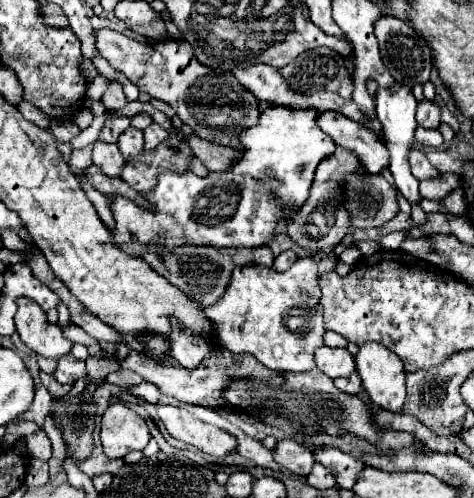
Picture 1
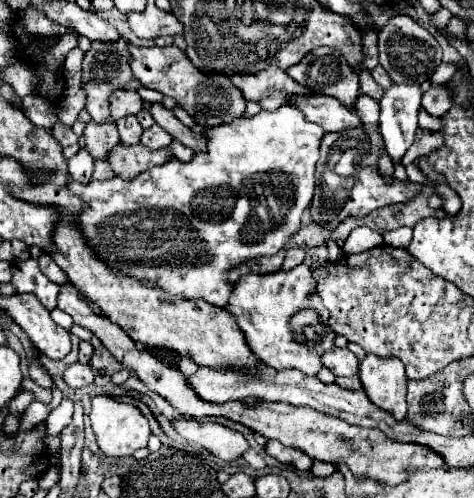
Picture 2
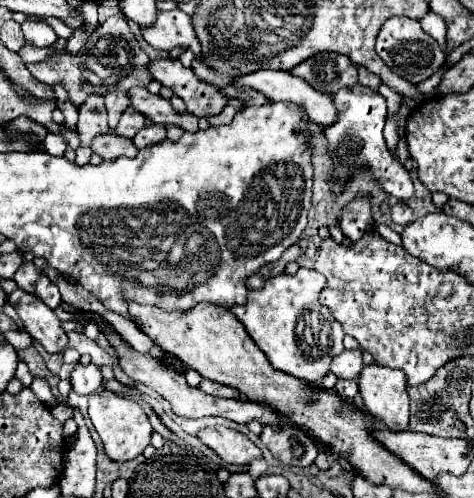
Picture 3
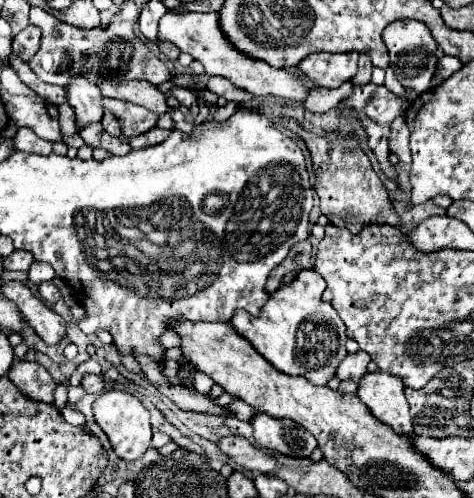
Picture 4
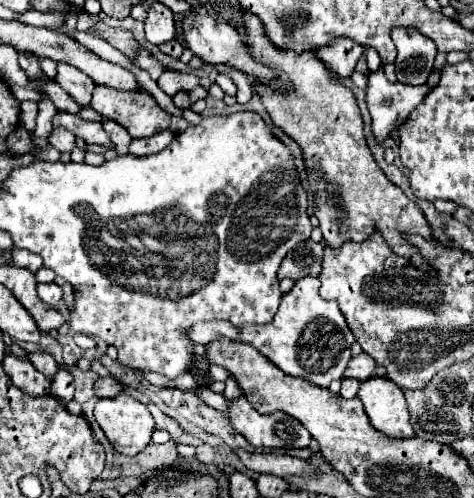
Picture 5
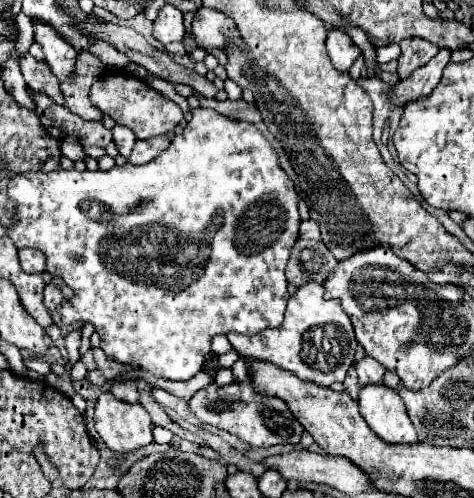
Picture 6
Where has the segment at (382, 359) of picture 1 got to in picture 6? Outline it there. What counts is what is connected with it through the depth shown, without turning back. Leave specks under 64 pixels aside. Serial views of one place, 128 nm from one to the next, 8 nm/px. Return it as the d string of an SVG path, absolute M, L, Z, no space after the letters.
M368 384L358 396L360 414L366 424L390 444L414 444L418 442L416 430L406 414L404 402L394 388L384 384Z

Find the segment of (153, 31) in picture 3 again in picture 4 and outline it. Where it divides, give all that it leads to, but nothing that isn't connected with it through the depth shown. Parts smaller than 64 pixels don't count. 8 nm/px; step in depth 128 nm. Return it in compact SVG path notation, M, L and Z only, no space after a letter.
M166 12L160 18L160 26L158 26L158 42L170 42L174 44L180 52L188 52L190 56L194 56L194 60L202 62L206 68L208 76L224 76L226 80L230 80L236 88L252 92L254 96L282 96L282 98L290 98L290 100L306 100L308 98L308 90L304 86L304 82L288 72L288 70L280 70L280 68L272 68L260 60L254 60L250 56L244 56L242 52L238 52L222 34L220 26L218 26L218 14L210 12L210 14L198 14L198 12Z

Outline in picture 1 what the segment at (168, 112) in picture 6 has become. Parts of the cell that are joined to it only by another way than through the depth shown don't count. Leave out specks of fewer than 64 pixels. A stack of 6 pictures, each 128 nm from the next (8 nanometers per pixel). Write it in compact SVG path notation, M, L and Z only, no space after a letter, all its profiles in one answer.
M128 128L118 138L118 148L120 148L124 160L136 158L144 150L142 144L144 144L144 134L140 130L136 130L136 128Z

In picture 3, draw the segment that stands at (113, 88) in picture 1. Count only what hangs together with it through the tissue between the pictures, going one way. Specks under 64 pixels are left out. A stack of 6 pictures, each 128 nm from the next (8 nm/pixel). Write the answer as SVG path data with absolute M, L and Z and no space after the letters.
M112 92L106 96L106 110L108 110L108 122L110 128L114 130L120 116L124 114L124 110L130 108L130 100L128 100L128 92Z

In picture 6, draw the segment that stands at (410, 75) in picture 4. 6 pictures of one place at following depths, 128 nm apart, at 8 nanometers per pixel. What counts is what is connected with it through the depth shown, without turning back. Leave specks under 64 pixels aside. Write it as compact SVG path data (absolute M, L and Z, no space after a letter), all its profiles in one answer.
M406 38L400 40L402 54L398 56L398 74L400 78L408 78L416 68L424 66L438 54L438 46L422 40L422 38Z

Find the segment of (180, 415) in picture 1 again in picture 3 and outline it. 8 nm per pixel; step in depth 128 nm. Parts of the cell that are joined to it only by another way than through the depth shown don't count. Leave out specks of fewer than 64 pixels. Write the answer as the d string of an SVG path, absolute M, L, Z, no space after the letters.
M200 428L196 432L198 440L212 448L222 462L228 464L250 464L250 460L260 458L262 452L250 442L250 438L232 428Z

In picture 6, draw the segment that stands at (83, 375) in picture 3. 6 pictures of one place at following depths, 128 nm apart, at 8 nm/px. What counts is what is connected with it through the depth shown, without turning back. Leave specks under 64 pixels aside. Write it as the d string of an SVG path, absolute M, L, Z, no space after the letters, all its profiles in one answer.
M118 380L112 384L110 392L124 400L124 402L130 402L130 404L136 404L138 402L138 396L140 396L140 390L138 390L138 382L136 380Z

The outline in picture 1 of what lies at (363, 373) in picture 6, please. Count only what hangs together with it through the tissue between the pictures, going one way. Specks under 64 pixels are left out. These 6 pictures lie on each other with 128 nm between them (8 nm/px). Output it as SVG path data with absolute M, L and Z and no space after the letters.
M328 346L316 350L316 366L330 378L350 376L356 370L354 358L346 348L328 348Z

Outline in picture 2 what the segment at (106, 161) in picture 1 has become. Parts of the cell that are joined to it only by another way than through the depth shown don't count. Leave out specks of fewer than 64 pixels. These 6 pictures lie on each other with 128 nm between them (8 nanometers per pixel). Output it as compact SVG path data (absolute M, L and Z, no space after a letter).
M90 122L84 130L84 138L86 138L86 150L92 154L92 158L100 158L100 160L108 160L108 152L112 152L116 144L120 144L116 124L110 122L104 124Z

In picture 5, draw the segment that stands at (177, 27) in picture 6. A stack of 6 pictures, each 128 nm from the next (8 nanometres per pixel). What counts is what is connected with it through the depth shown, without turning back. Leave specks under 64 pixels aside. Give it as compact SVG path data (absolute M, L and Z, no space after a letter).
M154 2L144 20L144 32L146 40L152 44L164 44L172 40L176 34L176 22L172 10L160 2Z

